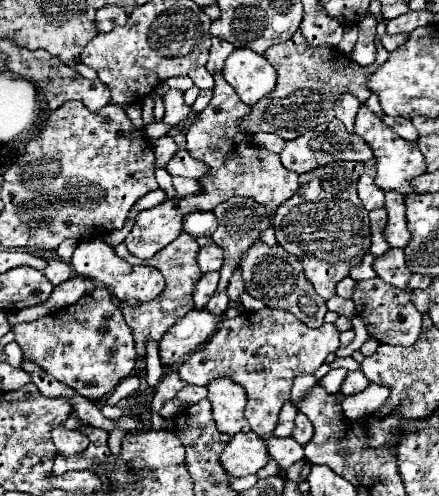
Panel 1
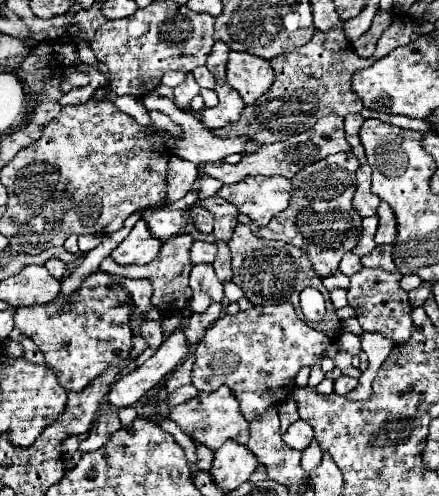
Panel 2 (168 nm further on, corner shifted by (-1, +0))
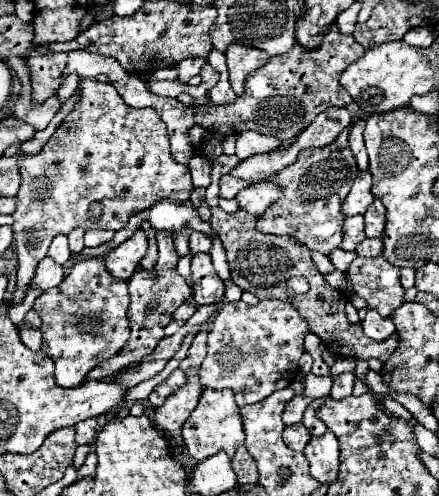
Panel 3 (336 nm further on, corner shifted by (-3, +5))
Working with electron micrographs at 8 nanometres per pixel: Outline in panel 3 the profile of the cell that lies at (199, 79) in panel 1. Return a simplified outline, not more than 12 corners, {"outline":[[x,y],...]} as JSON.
{"outline":[[209,63],[201,69],[201,85],[207,91],[219,81],[217,73]]}

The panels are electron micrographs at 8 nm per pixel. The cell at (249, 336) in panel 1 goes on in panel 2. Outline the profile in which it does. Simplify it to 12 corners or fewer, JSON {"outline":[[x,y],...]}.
{"outline":[[289,302],[225,314],[193,386],[229,386],[253,422],[331,340]]}

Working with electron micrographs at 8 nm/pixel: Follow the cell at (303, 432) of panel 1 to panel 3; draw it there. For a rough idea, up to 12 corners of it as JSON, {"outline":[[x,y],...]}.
{"outline":[[303,423],[285,425],[283,441],[303,451],[311,433]]}

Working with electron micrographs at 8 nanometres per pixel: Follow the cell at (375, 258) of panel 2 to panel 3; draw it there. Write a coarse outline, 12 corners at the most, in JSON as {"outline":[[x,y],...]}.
{"outline":[[365,239],[355,247],[359,257],[379,257],[381,239]]}

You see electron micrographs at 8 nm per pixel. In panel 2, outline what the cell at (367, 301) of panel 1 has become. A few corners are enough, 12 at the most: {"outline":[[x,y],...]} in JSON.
{"outline":[[363,268],[347,300],[367,332],[395,344],[413,334],[401,274]]}

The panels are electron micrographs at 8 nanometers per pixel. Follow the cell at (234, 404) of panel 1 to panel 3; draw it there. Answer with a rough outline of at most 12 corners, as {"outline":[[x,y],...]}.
{"outline":[[205,389],[183,425],[189,455],[233,457],[245,441],[233,391]]}

